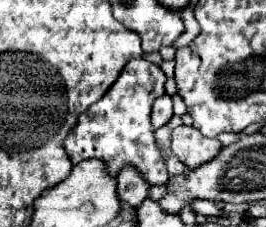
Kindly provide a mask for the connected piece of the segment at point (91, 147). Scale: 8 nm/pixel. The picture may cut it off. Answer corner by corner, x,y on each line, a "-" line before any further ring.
130,60
126,68
122,70
122,76
118,76
118,84
98,100
98,104
92,104
84,114
80,114
78,124
70,130
70,134
64,140
64,148
72,164
78,164
88,158
98,158
108,164
108,170
112,176
116,176
124,166
136,166
144,178
156,186
164,184
168,180
168,172
162,160
162,152
154,142
154,130
150,126
150,112
152,104
158,96
164,96
164,72
144,60

